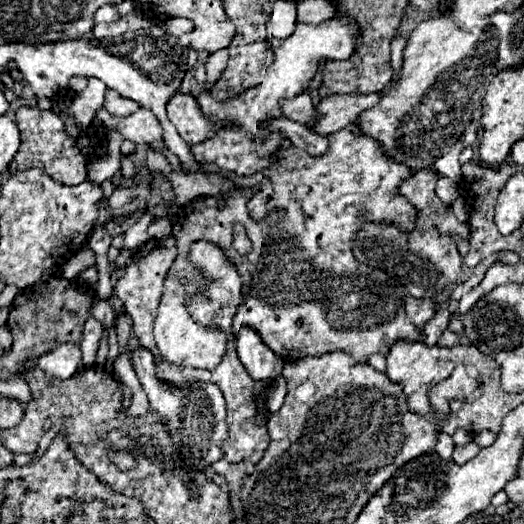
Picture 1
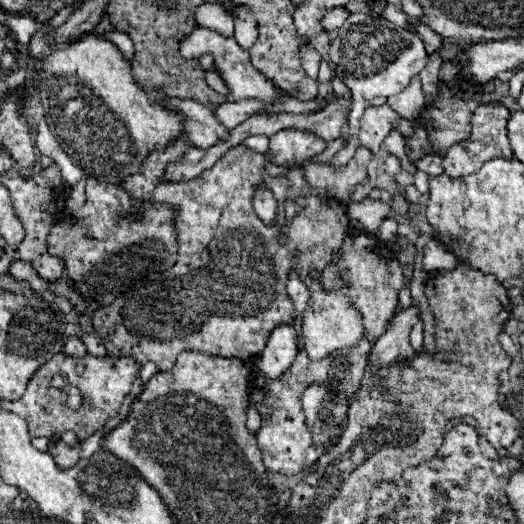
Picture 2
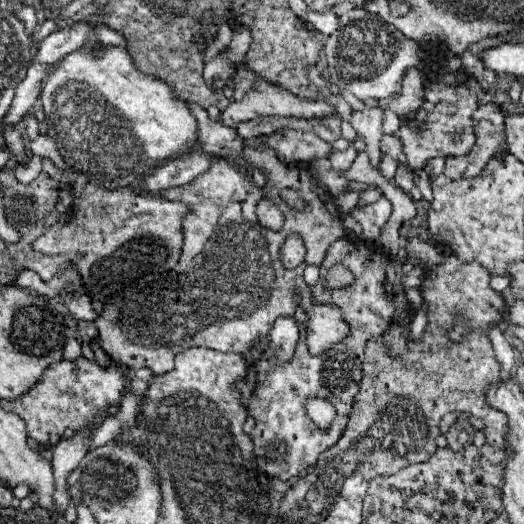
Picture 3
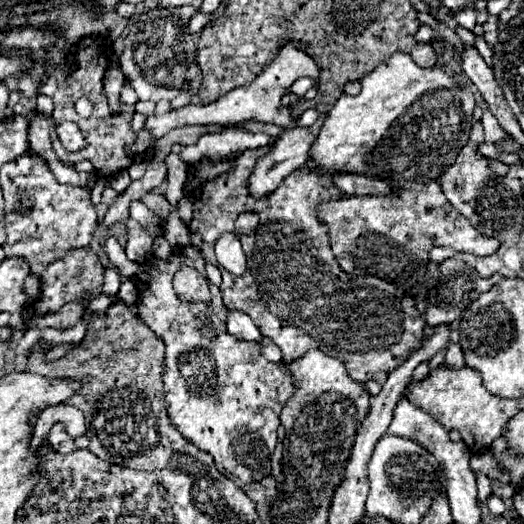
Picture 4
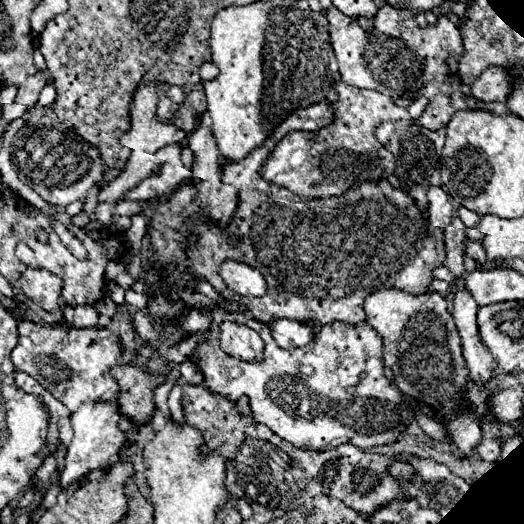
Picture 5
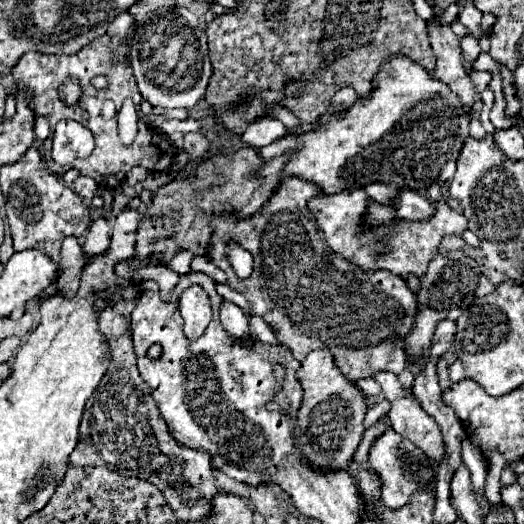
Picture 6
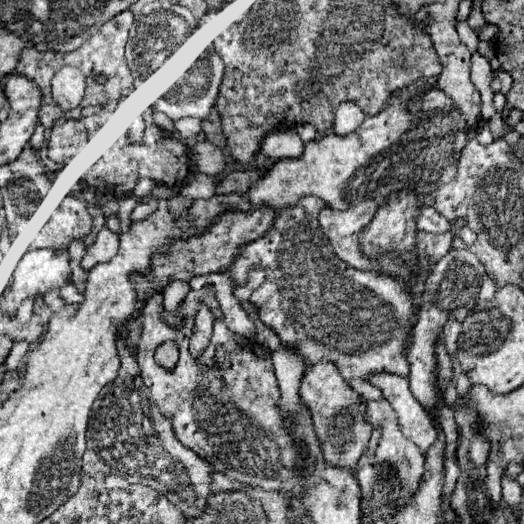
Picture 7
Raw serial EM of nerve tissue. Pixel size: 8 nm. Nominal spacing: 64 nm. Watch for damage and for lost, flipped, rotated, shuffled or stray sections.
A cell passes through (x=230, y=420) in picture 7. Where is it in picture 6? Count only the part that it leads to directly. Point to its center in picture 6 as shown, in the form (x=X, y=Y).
(x=219, y=395)

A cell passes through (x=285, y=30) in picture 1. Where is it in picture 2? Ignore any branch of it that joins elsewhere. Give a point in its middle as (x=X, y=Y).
(x=245, y=31)

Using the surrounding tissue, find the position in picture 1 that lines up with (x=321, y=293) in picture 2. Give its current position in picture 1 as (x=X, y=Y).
(x=204, y=298)

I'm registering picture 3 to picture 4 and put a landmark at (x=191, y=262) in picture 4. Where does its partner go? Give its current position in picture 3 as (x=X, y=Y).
(x=334, y=261)

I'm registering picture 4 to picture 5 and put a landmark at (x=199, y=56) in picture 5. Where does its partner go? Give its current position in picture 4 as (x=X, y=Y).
(x=354, y=73)

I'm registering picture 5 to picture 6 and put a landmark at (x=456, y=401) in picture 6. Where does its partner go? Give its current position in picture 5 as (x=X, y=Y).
(x=509, y=246)

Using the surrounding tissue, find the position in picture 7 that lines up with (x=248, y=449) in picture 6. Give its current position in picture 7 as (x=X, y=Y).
(x=255, y=456)

